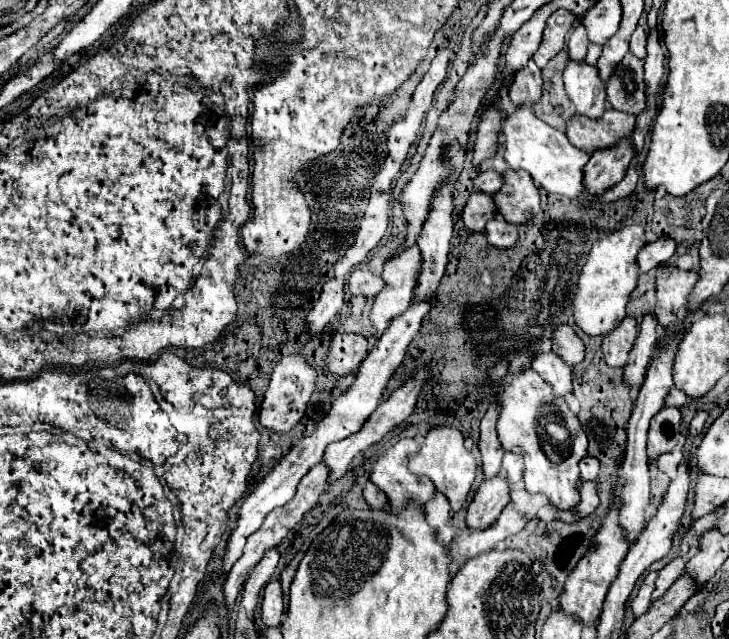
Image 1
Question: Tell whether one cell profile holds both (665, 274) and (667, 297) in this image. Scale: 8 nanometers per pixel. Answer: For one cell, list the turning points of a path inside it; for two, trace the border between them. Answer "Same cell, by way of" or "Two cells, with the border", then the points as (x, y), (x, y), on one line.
Same cell, by way of (666, 286)

